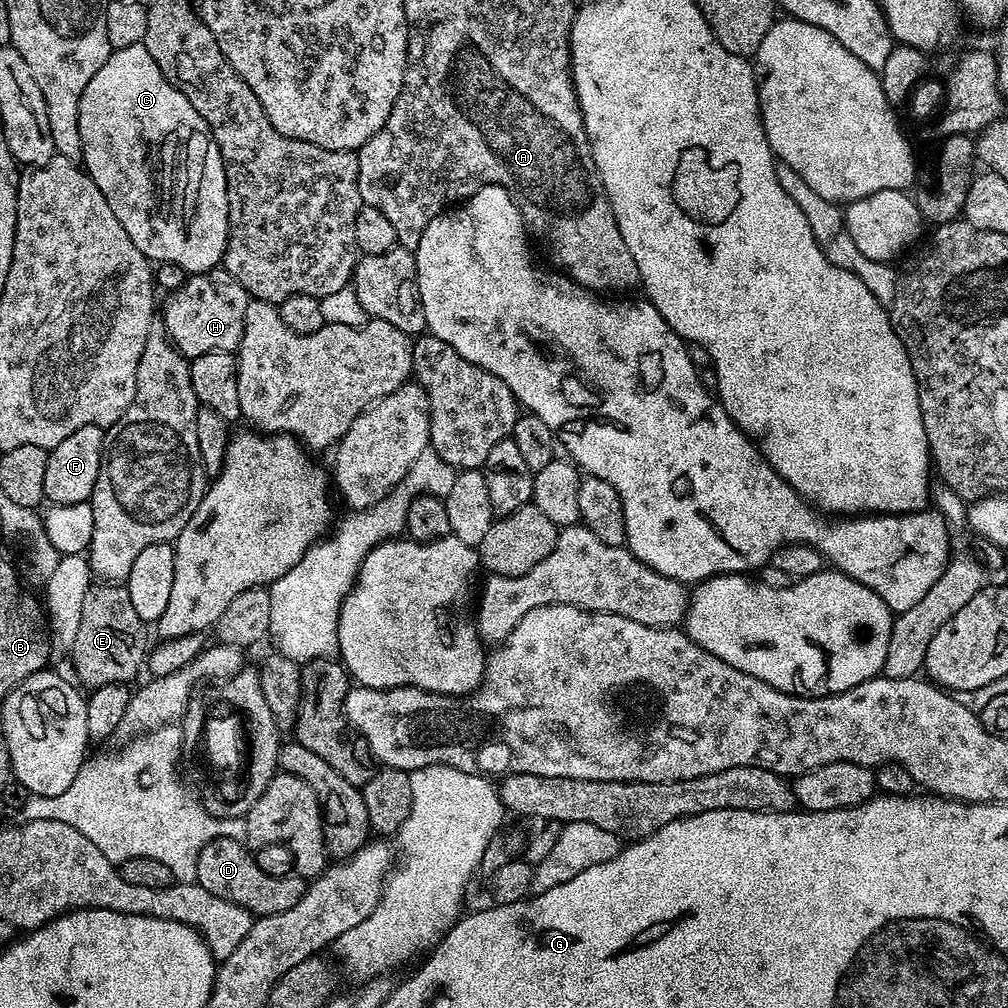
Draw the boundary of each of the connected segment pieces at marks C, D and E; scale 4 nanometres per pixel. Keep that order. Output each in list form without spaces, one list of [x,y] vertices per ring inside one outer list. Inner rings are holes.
[[[143,43],[115,49],[102,66],[102,70],[98,70],[98,74],[94,74],[94,78],[90,78],[90,82],[82,94],[82,102],[78,106],[78,130],[82,134],[82,150],[84,151],[82,167],[84,171],[88,173],[94,186],[98,186],[98,190],[102,190],[102,198],[106,198],[106,202],[110,202],[110,210],[114,210],[114,218],[118,218],[118,222],[122,222],[122,230],[126,230],[126,234],[130,234],[130,242],[134,242],[134,246],[138,246],[138,250],[142,250],[142,254],[147,256],[149,261],[176,264],[188,274],[207,272],[209,268],[215,268],[223,261],[224,251],[228,245],[228,179],[220,148],[216,145],[216,139],[213,138],[202,114],[198,114],[198,110],[194,110],[194,106],[190,106],[188,99],[165,78],[162,70],[158,70],[158,62],[154,62],[154,58],[150,58]]]
[[[221,836],[217,840],[210,840],[196,856],[196,883],[202,886],[202,890],[210,890],[210,894],[242,906],[256,918],[290,910],[290,906],[294,906],[304,896],[305,877],[295,874],[275,876],[267,872],[251,854],[241,841]]]
[[[116,582],[93,583],[82,598],[78,634],[70,651],[76,680],[88,690],[132,682],[145,661],[144,628],[145,621],[140,620],[134,606],[130,606],[127,587]]]

